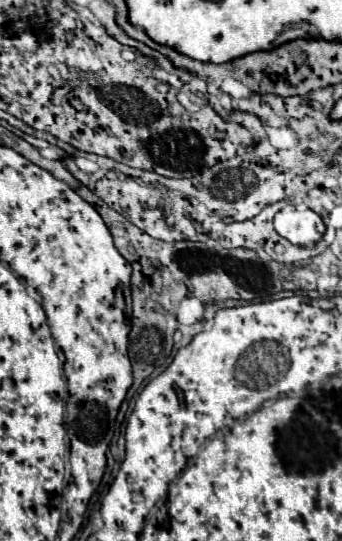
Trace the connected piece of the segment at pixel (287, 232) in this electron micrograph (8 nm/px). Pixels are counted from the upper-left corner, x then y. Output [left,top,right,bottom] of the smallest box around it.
[273,207,325,247]

